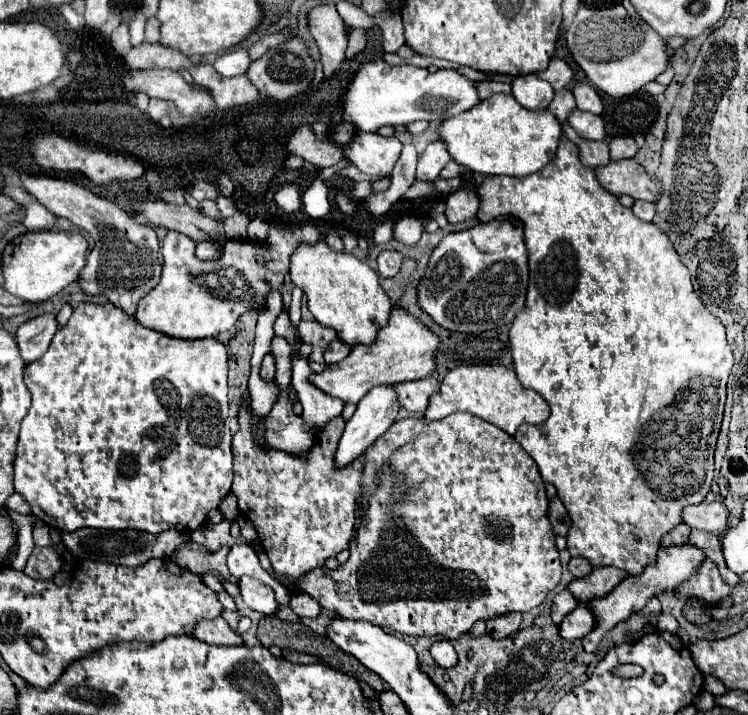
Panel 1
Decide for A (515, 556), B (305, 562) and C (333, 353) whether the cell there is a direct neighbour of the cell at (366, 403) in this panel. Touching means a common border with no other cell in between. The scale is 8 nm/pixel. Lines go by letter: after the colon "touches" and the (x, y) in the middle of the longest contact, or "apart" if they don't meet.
A: touches (378, 437)
B: touches (336, 449)
C: apart

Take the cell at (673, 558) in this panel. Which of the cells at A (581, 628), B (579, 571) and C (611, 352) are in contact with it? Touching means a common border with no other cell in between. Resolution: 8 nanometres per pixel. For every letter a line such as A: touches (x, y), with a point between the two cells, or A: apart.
A: touches (595, 622)
B: apart
C: touches (647, 565)

